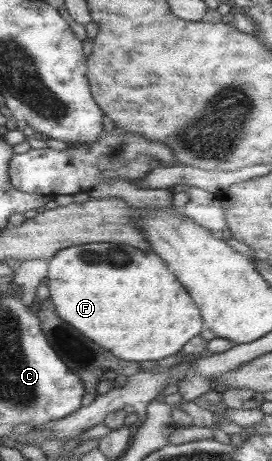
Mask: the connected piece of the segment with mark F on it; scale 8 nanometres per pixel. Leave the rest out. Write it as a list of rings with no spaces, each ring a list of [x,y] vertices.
[[[107,242],[70,245],[69,247],[55,252],[49,258],[47,261],[47,275],[45,277],[48,278],[48,298],[53,304],[56,314],[60,316],[64,322],[68,322],[76,332],[80,332],[84,338],[88,338],[90,342],[94,342],[96,346],[100,346],[102,350],[110,352],[110,354],[120,358],[120,360],[144,362],[144,360],[160,360],[165,356],[170,356],[170,354],[177,354],[178,350],[180,350],[190,338],[196,336],[203,330],[201,327],[202,322],[200,322],[201,316],[199,315],[199,310],[194,304],[194,301],[190,298],[186,289],[182,288],[181,284],[178,284],[178,280],[172,276],[172,272],[164,266],[164,261],[159,259],[158,256],[150,250],[141,251],[128,245]]]

